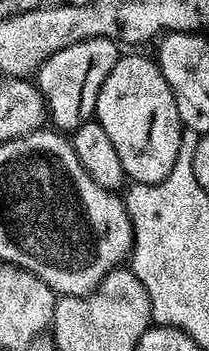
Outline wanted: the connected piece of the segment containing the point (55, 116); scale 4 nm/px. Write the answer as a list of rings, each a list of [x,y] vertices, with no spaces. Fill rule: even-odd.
[[[97,37],[84,43],[72,43],[72,47],[64,47],[64,51],[56,51],[56,55],[52,55],[40,66],[36,84],[42,98],[46,100],[46,112],[49,120],[54,120],[52,125],[55,130],[73,131],[80,127],[80,123],[94,117],[100,87],[104,79],[108,79],[108,71],[112,71],[119,56],[119,42]]]

